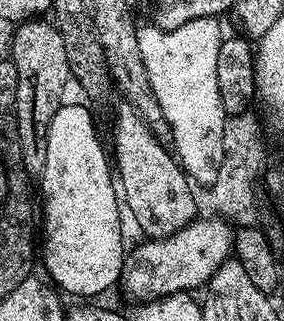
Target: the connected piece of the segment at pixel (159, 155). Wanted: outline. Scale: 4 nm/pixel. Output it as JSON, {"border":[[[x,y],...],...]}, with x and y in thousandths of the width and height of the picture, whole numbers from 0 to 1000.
{"border":[[[458,333],[440,336],[440,352],[408,383],[408,489],[401,526],[415,542],[433,636],[479,664],[496,729],[511,741],[609,738],[694,685],[680,579],[637,526],[630,498],[542,433],[535,411],[507,393],[507,377]]]}

